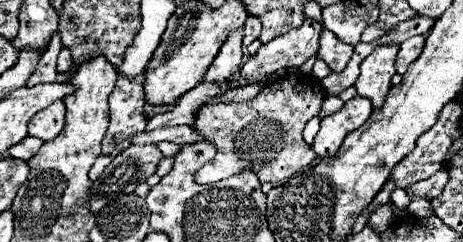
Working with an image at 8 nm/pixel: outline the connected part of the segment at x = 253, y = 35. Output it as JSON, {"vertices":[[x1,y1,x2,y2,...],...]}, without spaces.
{"vertices":[[249,16,245,22,245,38,243,38,243,46,249,46,251,42,255,42,259,38,261,32,261,22,257,16]]}

